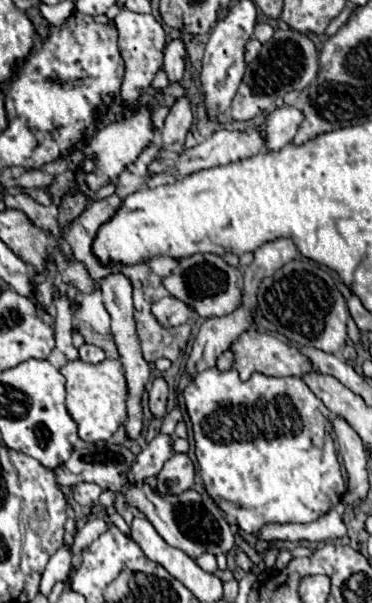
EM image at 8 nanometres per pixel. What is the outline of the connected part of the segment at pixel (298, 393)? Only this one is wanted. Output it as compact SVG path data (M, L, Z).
M217 366L201 372L195 376L195 380L191 380L191 384L183 390L183 398L185 398L185 408L187 408L187 414L191 418L191 424L193 424L193 438L195 438L195 456L197 456L197 462L199 462L199 474L201 474L201 480L203 480L203 486L207 490L207 494L213 498L213 500L227 500L231 504L237 504L237 506L247 506L247 508L259 508L259 528L265 526L265 524L287 524L287 522L299 522L299 524L307 524L307 522L313 522L317 518L321 518L323 514L327 514L343 496L343 492L347 490L345 486L345 480L341 474L341 464L337 459L337 456L323 456L325 454L325 444L327 444L327 436L332 435L329 431L333 431L333 427L329 420L329 410L323 406L323 402L309 390L309 386L301 380L301 378L295 378L295 376L289 376L289 378L271 378L271 376L265 376L265 374L251 374L251 378L247 382L243 382L239 378L239 372L235 368L231 368L229 372L219 372Z

